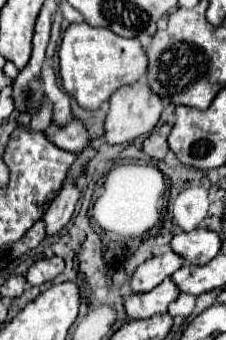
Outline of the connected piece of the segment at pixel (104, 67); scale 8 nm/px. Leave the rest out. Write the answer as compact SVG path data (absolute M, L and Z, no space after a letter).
M84 21L68 25L68 29L62 33L58 59L66 93L72 95L84 109L98 109L118 87L138 81L148 67L146 51L138 39L126 39L110 33L108 29L92 27Z

